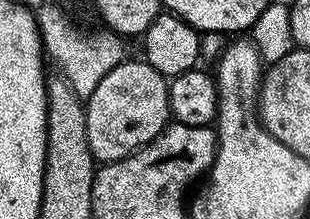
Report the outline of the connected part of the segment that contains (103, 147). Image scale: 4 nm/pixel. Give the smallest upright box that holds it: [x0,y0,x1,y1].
[84,59,170,164]

